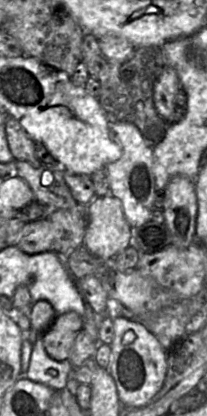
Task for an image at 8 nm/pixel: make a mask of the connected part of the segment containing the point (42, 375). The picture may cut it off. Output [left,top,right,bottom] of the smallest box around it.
[25,337,74,391]

